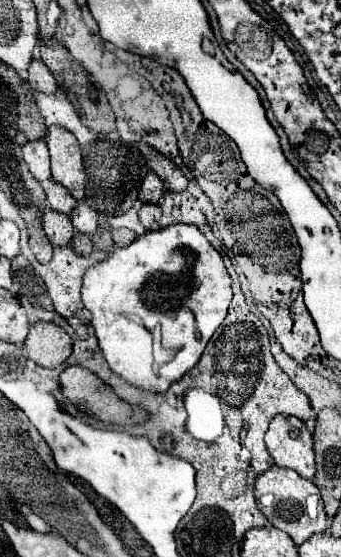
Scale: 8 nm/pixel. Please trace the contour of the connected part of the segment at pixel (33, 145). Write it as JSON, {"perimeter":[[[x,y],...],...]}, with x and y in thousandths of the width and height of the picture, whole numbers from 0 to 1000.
{"perimeter":[[[129,250],[82,253],[65,264],[65,275],[70,275],[70,289],[106,325],[147,321],[147,282],[141,282],[141,264],[135,264]]]}

